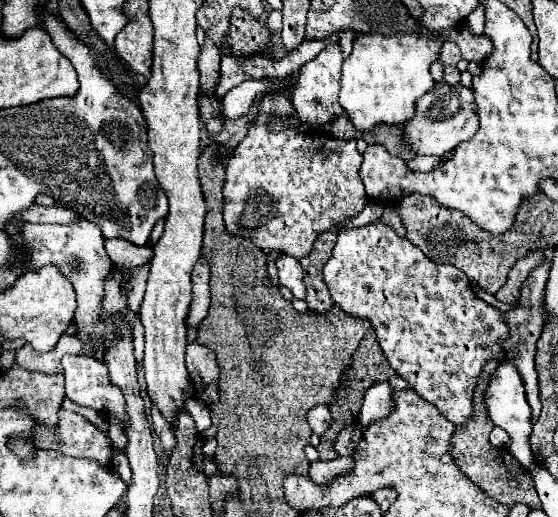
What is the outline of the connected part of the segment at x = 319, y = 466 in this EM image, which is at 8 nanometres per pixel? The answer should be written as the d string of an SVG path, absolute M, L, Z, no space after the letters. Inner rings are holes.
M337 457L333 461L315 461L311 463L309 477L317 485L329 485L329 481L349 473L351 467L353 467L353 457Z

